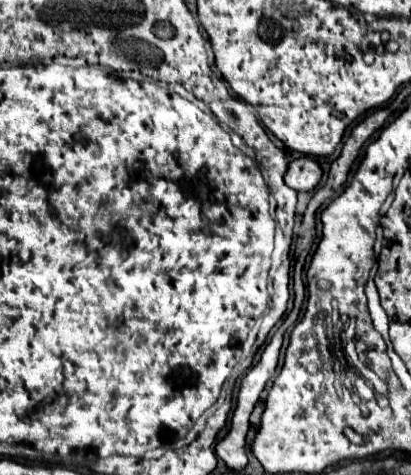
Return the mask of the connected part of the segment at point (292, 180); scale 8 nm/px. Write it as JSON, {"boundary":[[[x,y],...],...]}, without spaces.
{"boundary":[[[300,157],[290,161],[288,171],[284,175],[284,181],[294,191],[314,191],[320,179],[322,179],[322,167],[310,157]]]}

